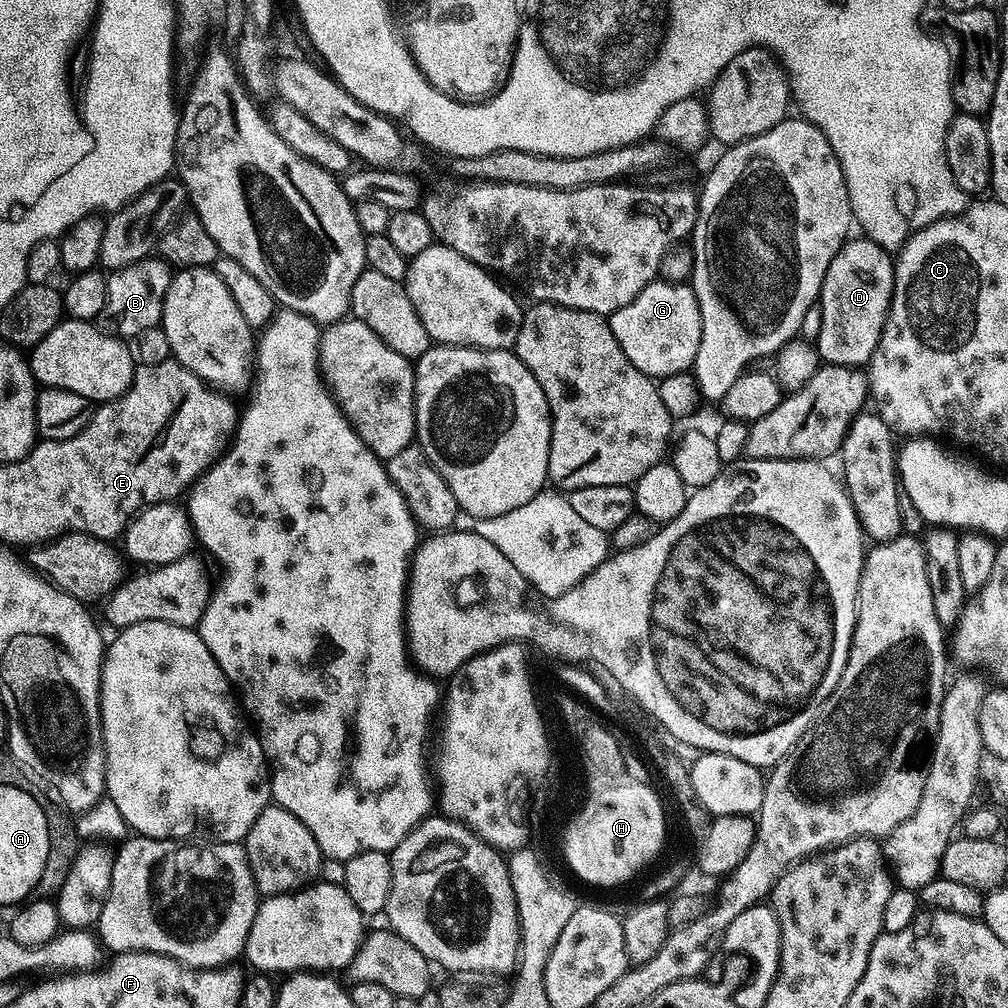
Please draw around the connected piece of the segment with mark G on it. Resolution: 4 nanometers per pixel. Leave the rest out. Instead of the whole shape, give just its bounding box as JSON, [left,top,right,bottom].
[607,284,700,378]

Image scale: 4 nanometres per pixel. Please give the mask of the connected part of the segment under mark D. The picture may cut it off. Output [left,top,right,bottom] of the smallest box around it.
[818,272,892,366]

